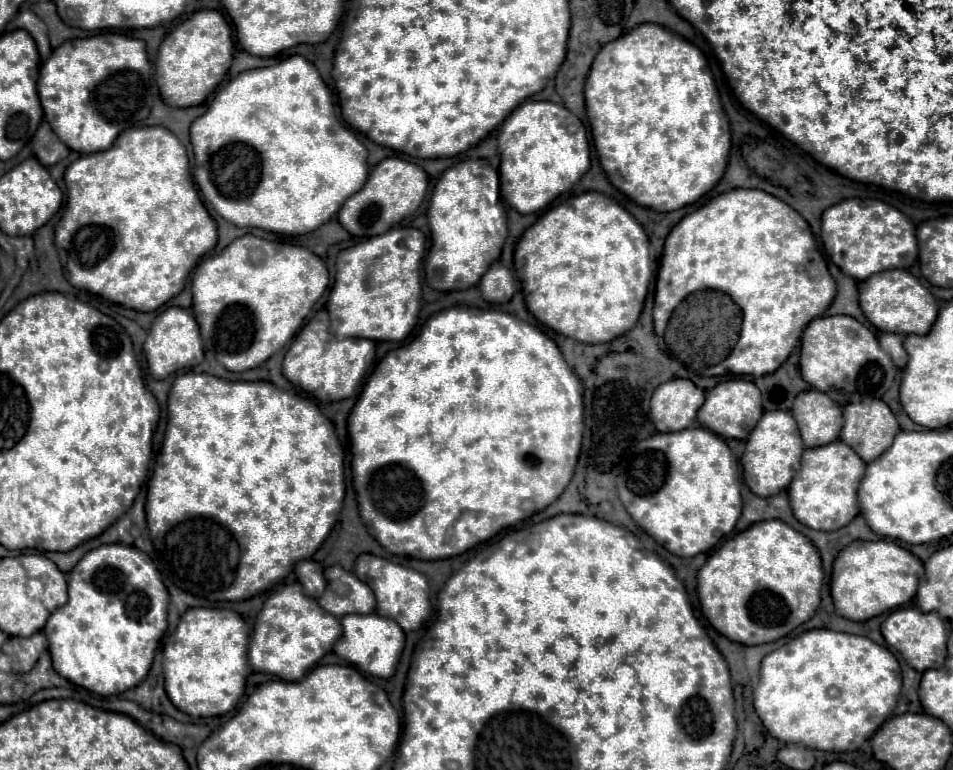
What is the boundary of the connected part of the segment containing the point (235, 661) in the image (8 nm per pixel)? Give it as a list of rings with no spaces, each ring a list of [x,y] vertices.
[[[194,607],[188,609],[178,623],[176,633],[162,640],[162,667],[164,667],[164,683],[170,701],[184,713],[192,717],[214,717],[224,715],[236,707],[245,693],[246,677],[250,673],[248,665],[248,637],[250,629],[244,619],[230,609],[204,609]]]

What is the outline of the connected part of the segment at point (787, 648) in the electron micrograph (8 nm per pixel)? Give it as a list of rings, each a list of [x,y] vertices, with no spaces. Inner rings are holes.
[[[812,629],[762,659],[754,707],[770,735],[820,751],[856,751],[890,715],[902,687],[896,657],[868,637]]]

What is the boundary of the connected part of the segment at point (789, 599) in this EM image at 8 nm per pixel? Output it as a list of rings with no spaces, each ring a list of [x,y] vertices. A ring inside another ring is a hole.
[[[758,521],[722,543],[698,571],[698,597],[710,625],[742,645],[776,641],[806,623],[820,605],[824,573],[812,541],[784,521]]]

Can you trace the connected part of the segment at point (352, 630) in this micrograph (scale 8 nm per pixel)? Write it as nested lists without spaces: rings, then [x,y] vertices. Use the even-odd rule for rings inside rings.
[[[376,613],[370,615],[346,615],[342,617],[342,637],[334,645],[334,653],[344,659],[346,663],[354,665],[366,675],[388,679],[394,675],[396,663],[404,649],[404,631],[396,621],[380,617]]]

